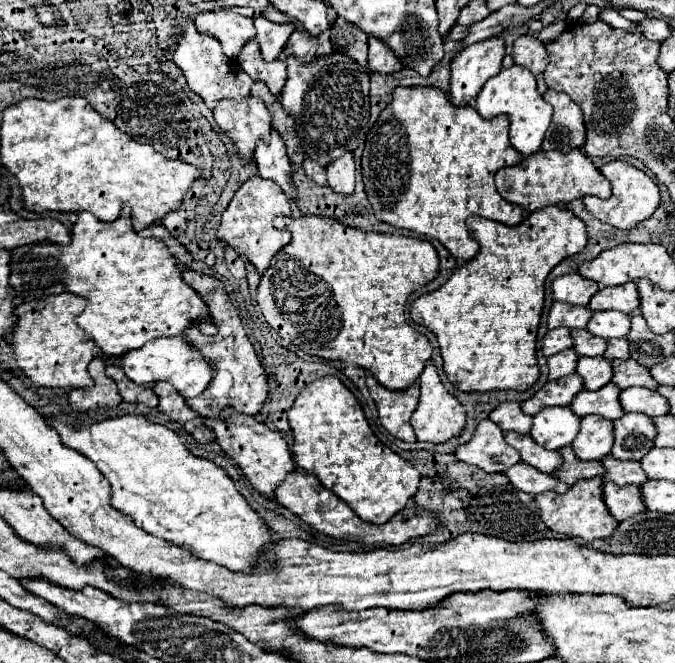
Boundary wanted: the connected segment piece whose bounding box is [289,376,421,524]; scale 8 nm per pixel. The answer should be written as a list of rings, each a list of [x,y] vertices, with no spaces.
[[[337,376],[311,382],[289,410],[289,426],[293,430],[295,464],[319,478],[319,482],[335,492],[349,508],[367,522],[383,524],[415,496],[419,488],[419,472],[389,450],[367,426],[363,410],[349,388]]]

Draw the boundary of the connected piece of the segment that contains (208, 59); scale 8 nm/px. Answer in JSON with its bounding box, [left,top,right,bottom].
[173,16,253,108]

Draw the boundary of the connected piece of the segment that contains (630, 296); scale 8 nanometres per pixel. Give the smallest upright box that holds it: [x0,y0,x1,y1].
[589,282,639,312]

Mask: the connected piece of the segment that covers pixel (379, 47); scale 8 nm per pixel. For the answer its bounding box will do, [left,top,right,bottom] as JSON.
[369,36,403,74]

